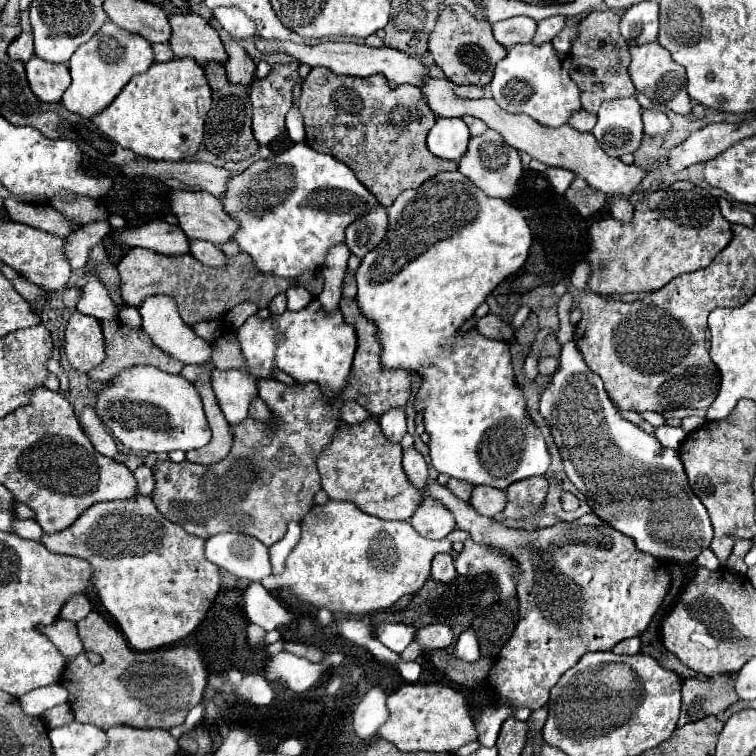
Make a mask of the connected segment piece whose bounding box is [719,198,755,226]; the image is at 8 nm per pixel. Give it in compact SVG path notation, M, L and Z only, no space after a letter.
M719 198L719 208L721 208L723 218L727 222L731 222L731 224L745 224L745 226L753 226L755 224L755 216L751 212L729 204L725 198Z

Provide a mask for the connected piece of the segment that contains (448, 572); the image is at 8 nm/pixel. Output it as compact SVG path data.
M437 554L433 558L433 568L431 568L431 578L439 582L451 582L457 576L457 570L453 566L451 554Z

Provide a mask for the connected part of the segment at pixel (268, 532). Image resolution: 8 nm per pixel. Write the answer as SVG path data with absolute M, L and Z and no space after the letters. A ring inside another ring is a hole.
M273 378L257 380L259 398L269 406L273 414L271 422L261 422L253 418L245 418L241 424L231 426L233 446L231 452L217 464L211 466L191 466L191 462L171 462L159 460L153 466L155 490L151 494L157 510L175 524L181 524L189 534L195 534L203 540L211 538L219 532L241 532L257 538L265 546L273 546L283 538L285 526L289 520L301 520L313 506L313 496L321 490L319 472L317 472L317 456L339 430L341 420L341 404L327 404L319 392L317 384L295 384L287 386Z

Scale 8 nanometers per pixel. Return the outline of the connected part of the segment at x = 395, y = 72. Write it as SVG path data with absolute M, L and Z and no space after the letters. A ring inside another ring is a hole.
M255 36L253 42L255 42L255 48L261 52L281 52L301 64L307 64L311 68L323 66L335 74L351 74L351 76L383 74L391 86L401 86L401 84L421 86L423 76L427 76L427 70L415 58L405 56L403 52L387 48L387 46L369 48L369 46L357 46L357 44L347 44L347 42L321 42L321 44L309 46L309 44L293 44L293 42L283 42L283 40L265 40L261 36Z

